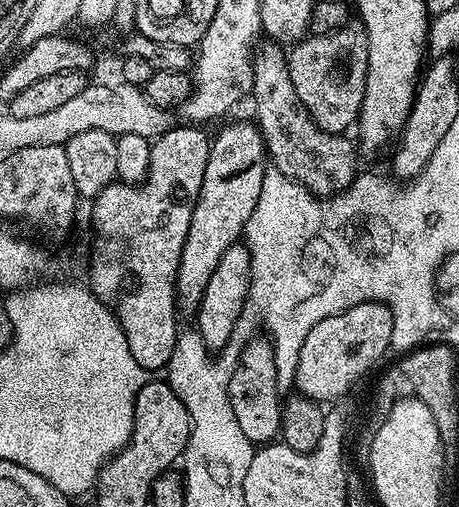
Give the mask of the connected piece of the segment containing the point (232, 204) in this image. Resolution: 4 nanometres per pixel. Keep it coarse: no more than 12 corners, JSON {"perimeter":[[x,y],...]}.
{"perimeter":[[257,124],[213,134],[180,251],[179,310],[197,310],[243,236],[268,168]]}

